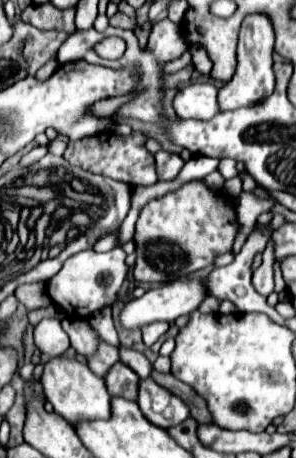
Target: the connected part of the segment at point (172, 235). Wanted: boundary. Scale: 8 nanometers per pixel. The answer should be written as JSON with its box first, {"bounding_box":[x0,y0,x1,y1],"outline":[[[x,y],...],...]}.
{"bounding_box":[133,180,239,282],"outline":[[[191,180],[141,208],[133,236],[137,254],[133,276],[141,282],[171,282],[213,266],[217,256],[231,250],[239,230],[235,198],[209,188],[203,180]]]}

